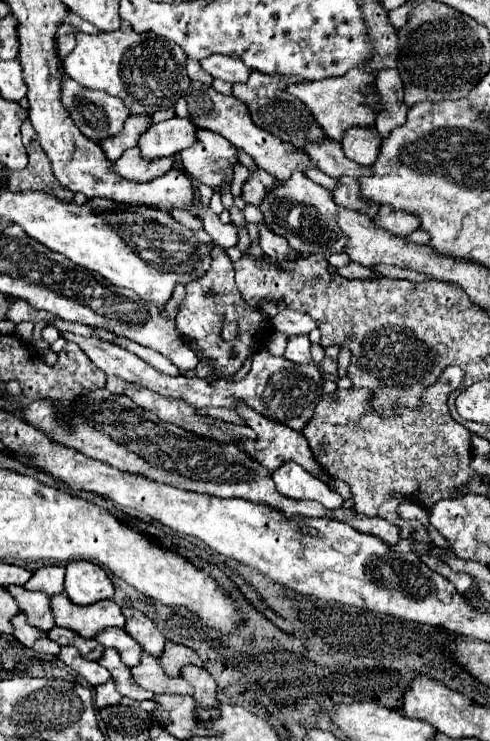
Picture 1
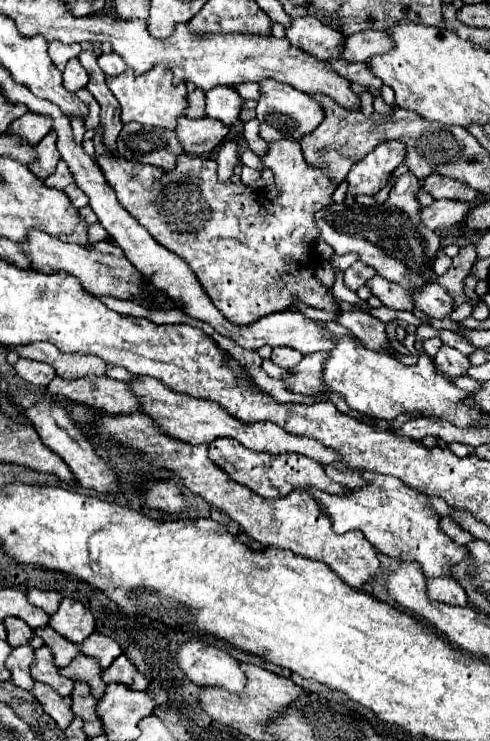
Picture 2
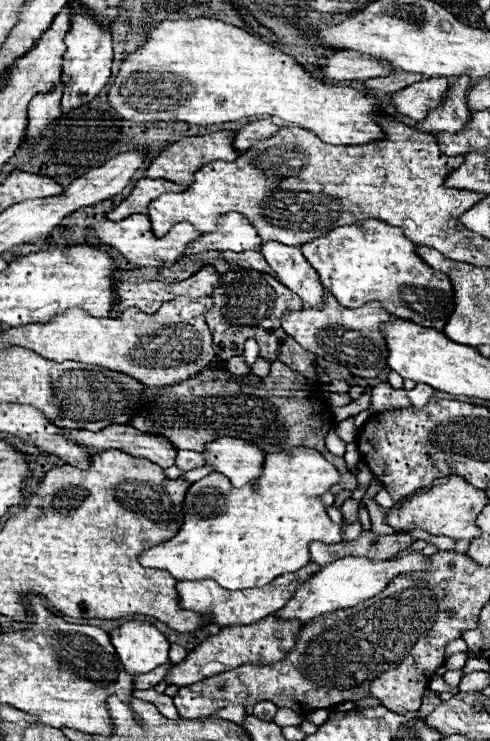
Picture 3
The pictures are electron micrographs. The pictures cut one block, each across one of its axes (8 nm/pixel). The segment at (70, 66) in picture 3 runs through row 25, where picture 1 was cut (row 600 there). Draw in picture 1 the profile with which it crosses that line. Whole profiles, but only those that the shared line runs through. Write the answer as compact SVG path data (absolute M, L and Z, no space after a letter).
M78 560L66 566L64 592L74 604L88 606L98 600L110 600L114 596L114 586L100 566Z

